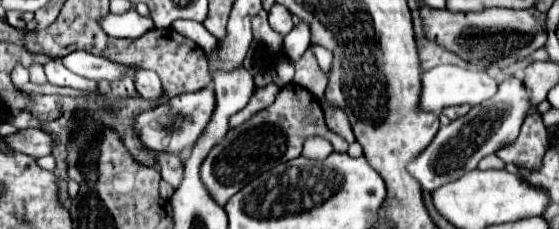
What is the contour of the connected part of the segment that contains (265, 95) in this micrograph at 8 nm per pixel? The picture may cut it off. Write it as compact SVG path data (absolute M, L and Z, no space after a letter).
M273 82L261 88L255 88L250 102L246 104L246 108L240 110L236 116L232 116L230 126L234 128L234 126L242 124L246 118L250 118L250 116L254 116L256 112L260 112L262 108L268 108L268 106L274 102L279 91L280 87Z

